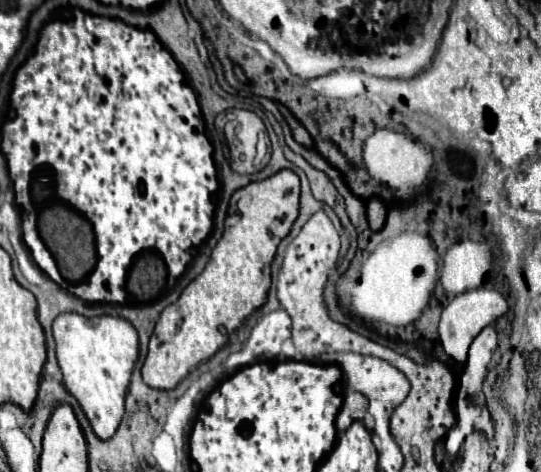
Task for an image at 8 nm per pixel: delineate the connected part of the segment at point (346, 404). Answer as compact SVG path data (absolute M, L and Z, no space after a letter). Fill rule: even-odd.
M349 391L343 399L343 405L337 413L337 419L335 419L335 427L337 427L337 433L343 433L349 423L353 421L363 421L367 413L367 399L365 395L357 393L357 391Z

